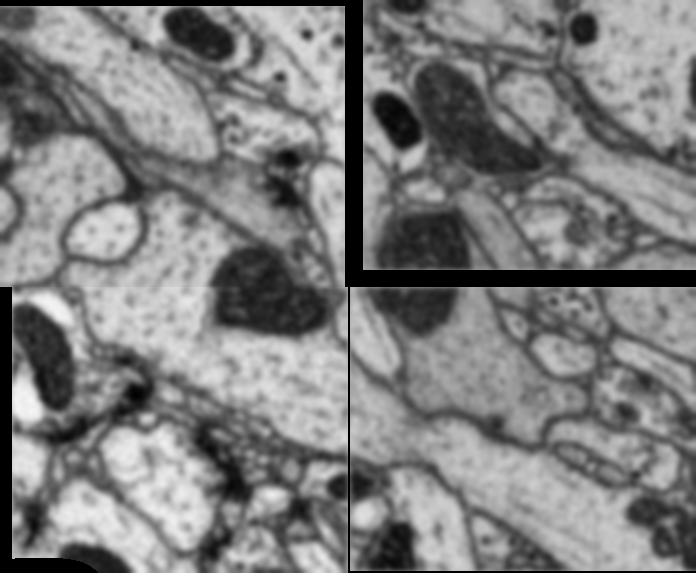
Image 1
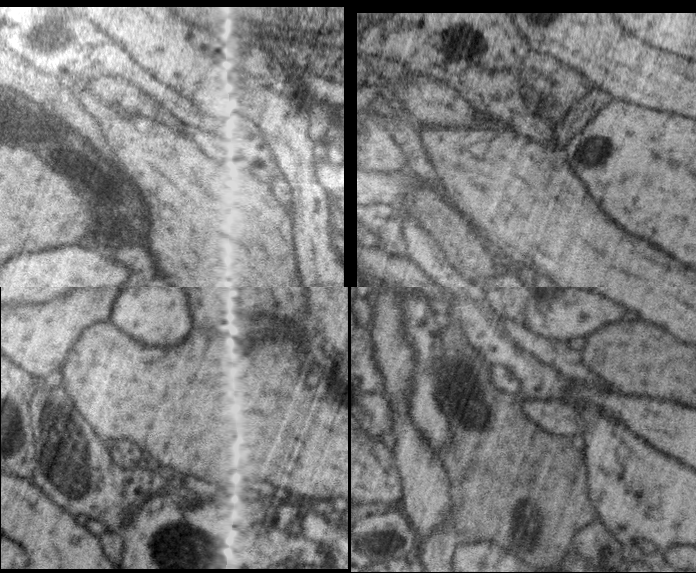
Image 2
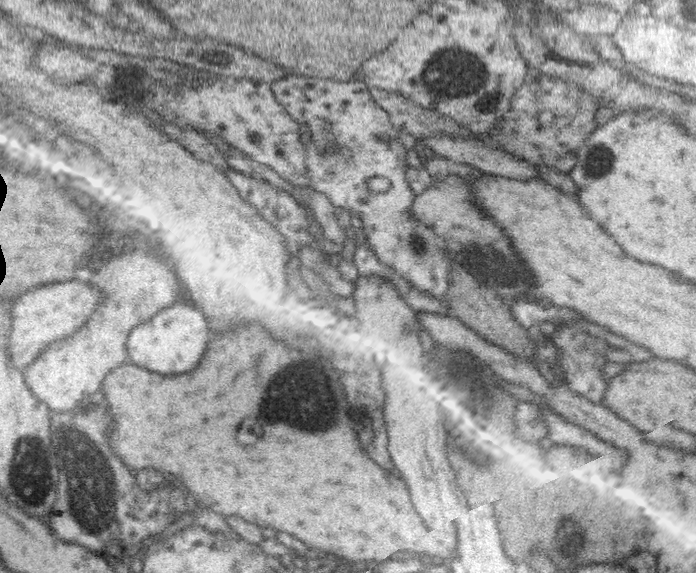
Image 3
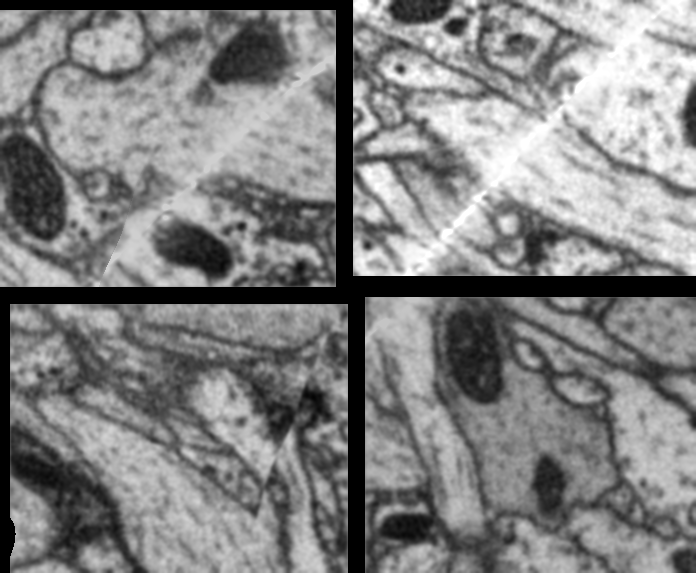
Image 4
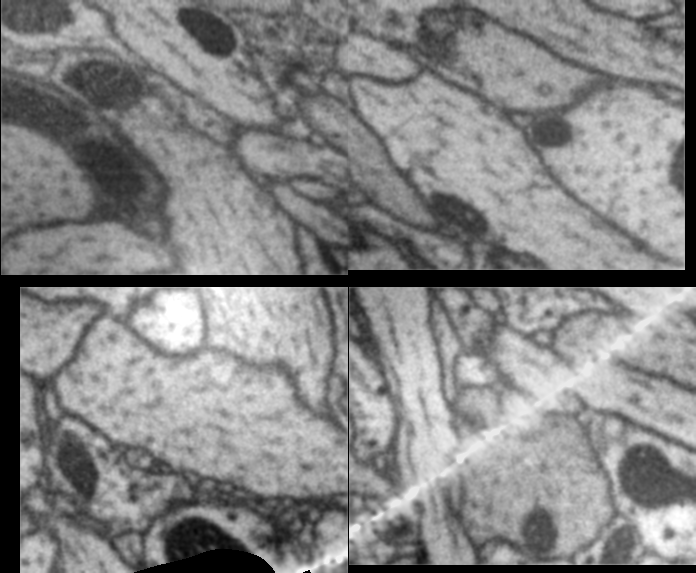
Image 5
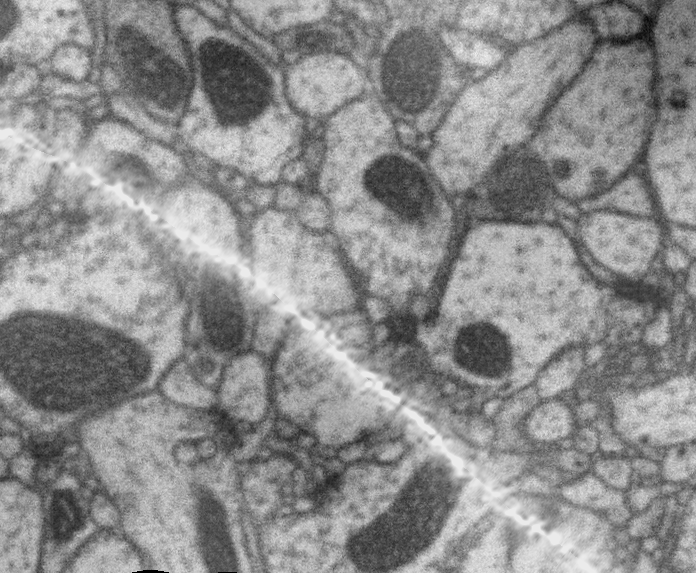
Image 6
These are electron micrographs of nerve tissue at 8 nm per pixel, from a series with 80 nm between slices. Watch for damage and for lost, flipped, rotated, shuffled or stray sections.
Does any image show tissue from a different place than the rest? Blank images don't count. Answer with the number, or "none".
6

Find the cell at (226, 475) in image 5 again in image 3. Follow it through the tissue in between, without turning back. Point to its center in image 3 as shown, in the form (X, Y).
(308, 476)

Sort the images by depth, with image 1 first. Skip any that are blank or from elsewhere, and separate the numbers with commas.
1, 3, 4, 2, 5

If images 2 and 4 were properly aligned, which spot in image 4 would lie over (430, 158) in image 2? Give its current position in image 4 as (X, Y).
(396, 117)

